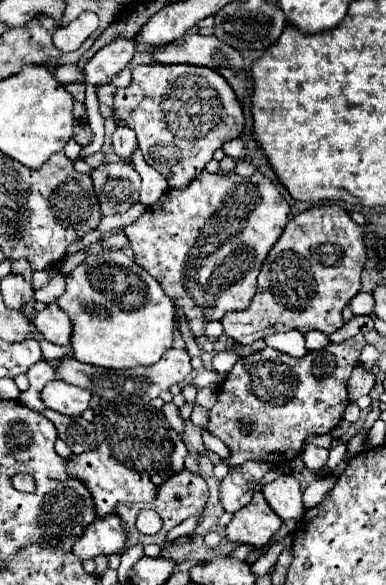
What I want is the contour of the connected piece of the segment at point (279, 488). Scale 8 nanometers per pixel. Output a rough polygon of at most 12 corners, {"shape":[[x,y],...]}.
{"shape":[[291,473],[263,485],[271,509],[301,519],[301,485]]}

